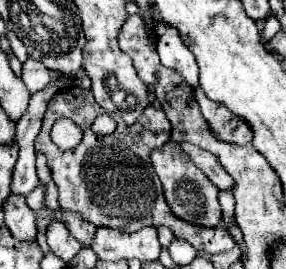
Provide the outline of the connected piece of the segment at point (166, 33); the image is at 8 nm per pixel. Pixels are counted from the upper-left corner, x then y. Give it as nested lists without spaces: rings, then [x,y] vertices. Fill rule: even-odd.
[[[159,20],[155,26],[155,38],[157,38],[157,52],[159,52],[161,62],[167,68],[177,70],[187,80],[187,84],[191,84],[193,88],[199,86],[199,82],[197,82],[199,68],[197,68],[195,56],[185,46],[179,30],[173,28],[171,24],[165,24],[163,20]]]

